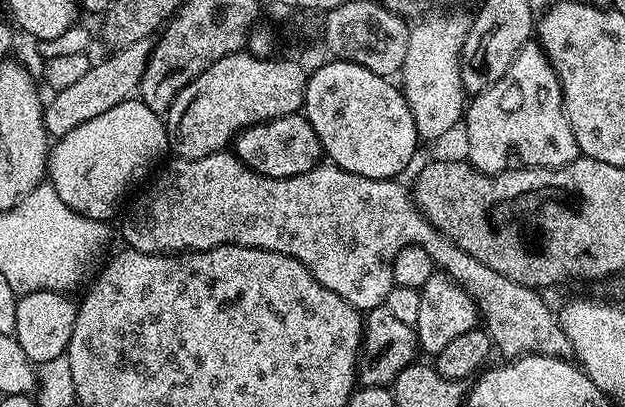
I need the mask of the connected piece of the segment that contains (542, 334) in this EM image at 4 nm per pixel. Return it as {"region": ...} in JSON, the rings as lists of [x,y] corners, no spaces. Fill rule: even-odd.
{"region":[[[219,152],[217,154],[209,154],[203,158],[183,158],[179,157],[178,162],[174,162],[150,187],[146,190],[146,195],[135,204],[130,210],[130,215],[122,222],[122,238],[127,247],[131,250],[139,250],[145,254],[169,254],[171,252],[193,252],[195,250],[211,250],[217,246],[247,246],[248,248],[260,248],[268,252],[280,252],[284,256],[292,256],[296,260],[300,260],[300,264],[304,264],[308,268],[308,272],[312,272],[312,276],[320,284],[324,284],[324,288],[332,288],[332,292],[336,292],[336,296],[340,296],[348,304],[352,304],[359,312],[365,312],[383,305],[386,300],[386,291],[388,289],[388,275],[391,273],[394,257],[405,248],[405,246],[419,246],[424,248],[424,252],[428,252],[428,256],[432,256],[435,267],[447,278],[451,278],[453,282],[458,283],[463,290],[468,291],[474,301],[478,303],[478,313],[483,319],[490,318],[490,326],[488,325],[488,333],[492,339],[493,345],[498,346],[506,353],[507,359],[513,360],[522,357],[523,354],[543,354],[544,356],[552,356],[553,358],[569,359],[574,353],[572,344],[568,340],[568,336],[562,331],[562,325],[558,323],[558,315],[550,306],[541,298],[539,291],[532,286],[524,284],[516,284],[512,280],[508,280],[504,276],[500,276],[500,272],[492,272],[492,268],[488,268],[488,264],[480,264],[480,260],[476,260],[476,256],[468,256],[468,252],[464,252],[460,248],[456,248],[456,244],[452,244],[452,240],[440,233],[431,222],[418,210],[418,205],[414,203],[413,193],[409,189],[406,190],[401,186],[401,181],[391,180],[389,178],[365,178],[364,176],[356,176],[350,174],[346,170],[333,164],[319,164],[314,169],[309,170],[307,174],[300,176],[292,176],[291,178],[269,178],[263,174],[257,174],[252,168],[248,168],[241,162],[233,152]]]}

